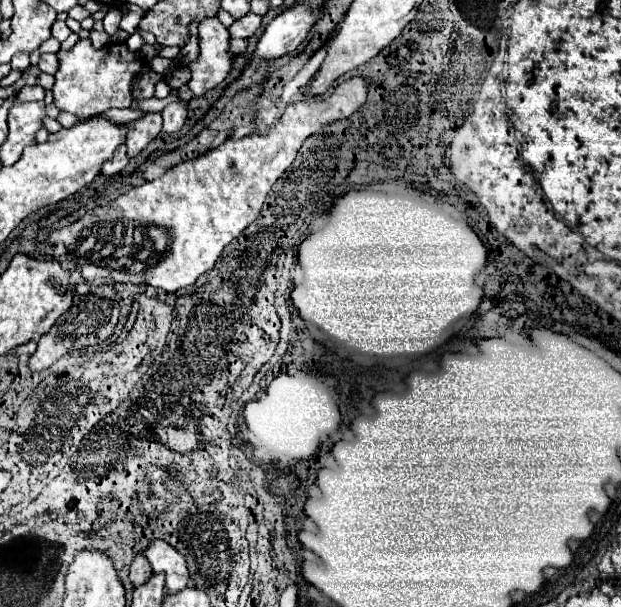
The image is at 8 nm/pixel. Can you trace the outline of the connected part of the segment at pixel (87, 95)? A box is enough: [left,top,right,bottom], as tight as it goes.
[54,39,146,119]

